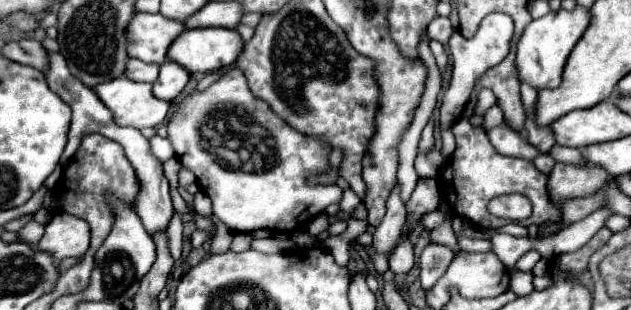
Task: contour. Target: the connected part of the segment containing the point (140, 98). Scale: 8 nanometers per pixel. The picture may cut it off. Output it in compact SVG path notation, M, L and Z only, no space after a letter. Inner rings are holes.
M113 78L111 82L101 82L97 86L93 86L95 94L99 96L99 100L111 110L115 124L119 126L133 126L137 130L141 128L149 128L149 126L159 126L169 110L169 102L157 100L151 94L151 84L145 82L135 82L129 78Z

